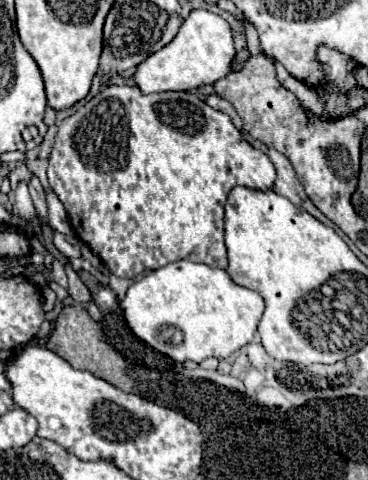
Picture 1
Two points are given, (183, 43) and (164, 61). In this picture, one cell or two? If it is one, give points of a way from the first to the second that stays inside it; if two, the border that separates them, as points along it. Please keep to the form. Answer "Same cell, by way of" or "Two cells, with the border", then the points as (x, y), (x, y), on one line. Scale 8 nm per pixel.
Same cell, by way of (174, 56)

